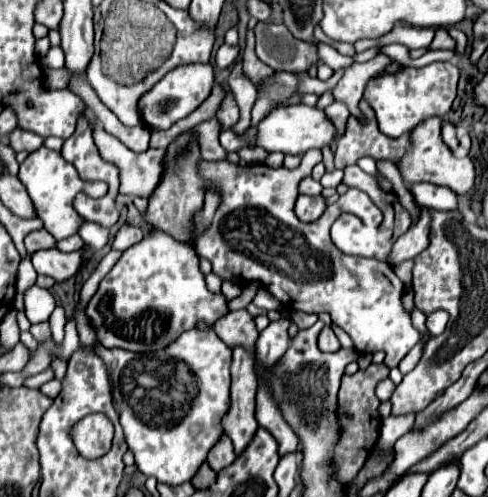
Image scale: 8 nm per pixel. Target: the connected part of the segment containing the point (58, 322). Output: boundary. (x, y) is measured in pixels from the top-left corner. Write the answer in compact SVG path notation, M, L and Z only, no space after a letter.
M56 307L52 317L50 317L50 329L52 329L52 339L56 343L60 343L64 339L64 325L66 325L66 315L64 315L64 309L62 307Z

